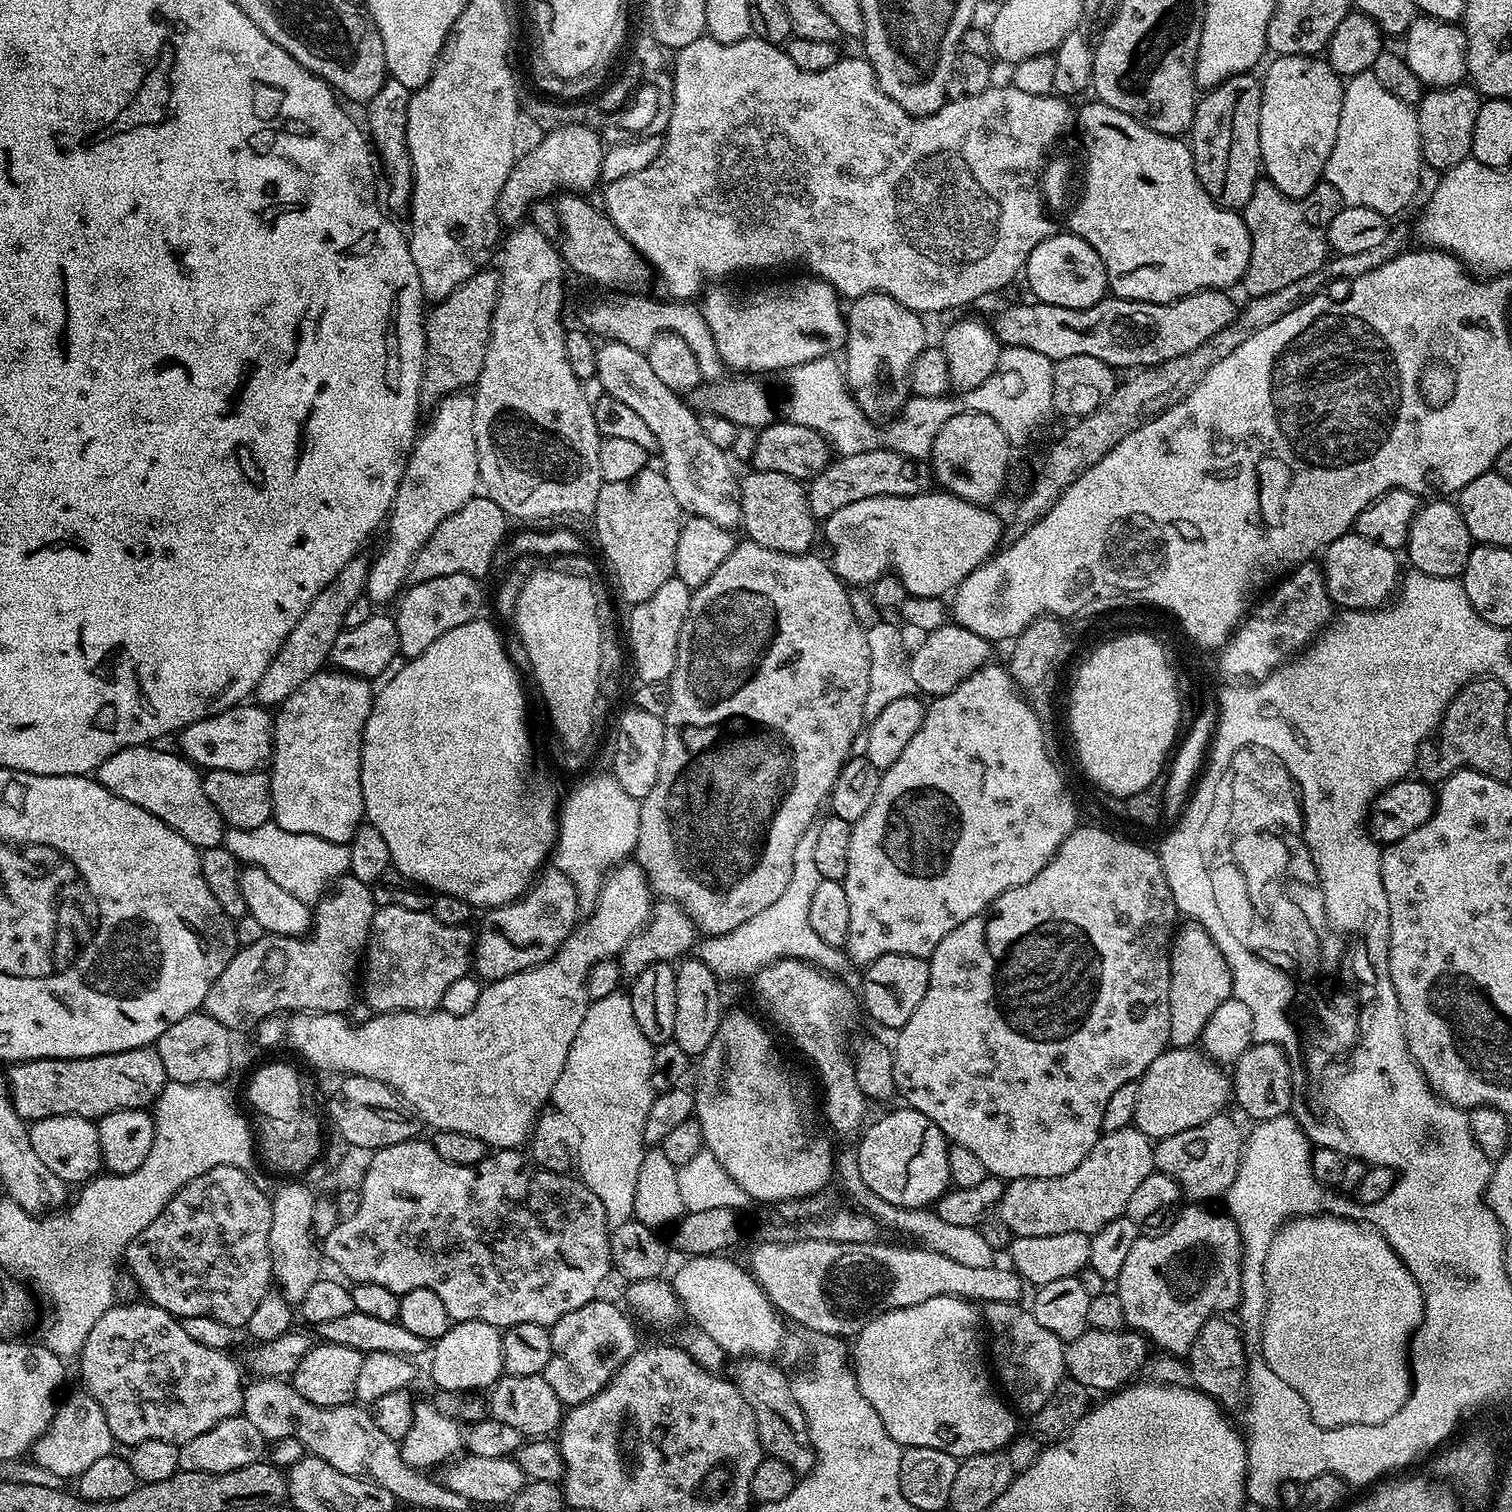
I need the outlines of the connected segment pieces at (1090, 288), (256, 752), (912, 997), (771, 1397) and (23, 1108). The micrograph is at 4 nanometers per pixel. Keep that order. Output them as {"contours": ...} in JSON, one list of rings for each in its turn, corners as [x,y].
{"contours":[[[[1057,231],[1046,237],[1038,246],[1034,246],[1027,264],[1024,265],[1023,275],[1028,276],[1028,288],[1036,295],[1033,297],[1039,303],[1066,306],[1067,308],[1089,308],[1105,299],[1106,293],[1109,291],[1110,278],[1106,274],[1106,266],[1102,262],[1102,258],[1098,258],[1098,250],[1094,250],[1094,246],[1090,246],[1090,242],[1073,236],[1071,231],[1063,231]]],[[[241,702],[235,708],[214,714],[186,726],[179,733],[179,751],[185,760],[204,770],[258,772],[272,762],[272,725],[274,716],[267,707],[255,702]]],[[[882,954],[873,964],[867,965],[862,972],[863,980],[859,988],[862,997],[862,1008],[868,1011],[872,1020],[877,1020],[884,1028],[898,1030],[910,1022],[910,1014],[918,1010],[930,982],[928,960],[922,956],[910,954]]],[[[746,1356],[735,1361],[730,1379],[746,1398],[754,1414],[760,1446],[768,1456],[786,1462],[798,1474],[807,1474],[816,1464],[816,1451],[812,1449],[806,1418],[802,1406],[794,1399],[789,1373],[784,1373],[771,1359],[763,1356]]],[[[155,1047],[135,1048],[77,1060],[22,1060],[6,1073],[14,1110],[26,1122],[51,1116],[81,1116],[93,1122],[118,1110],[155,1105],[168,1080]]]]}

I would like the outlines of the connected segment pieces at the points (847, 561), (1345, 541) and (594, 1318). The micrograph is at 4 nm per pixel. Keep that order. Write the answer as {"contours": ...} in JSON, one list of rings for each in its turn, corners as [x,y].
{"contours":[[[[935,491],[908,497],[863,498],[826,517],[822,524],[822,540],[828,543],[832,568],[845,585],[864,586],[891,570],[899,576],[908,596],[944,598],[1001,547],[1004,524],[991,512],[991,507],[966,502],[951,492]]],[[[1355,534],[1339,536],[1323,549],[1323,556],[1322,571],[1328,597],[1333,605],[1344,610],[1385,607],[1393,599],[1402,579],[1400,564],[1396,561],[1397,553],[1378,542],[1370,542],[1370,538]]],[[[597,1298],[578,1310],[570,1310],[570,1314],[558,1318],[558,1322],[551,1325],[552,1353],[542,1375],[546,1378],[546,1382],[550,1382],[554,1394],[558,1394],[561,1404],[571,1406],[594,1398],[594,1394],[601,1392],[612,1381],[616,1371],[636,1353],[638,1347],[636,1332],[632,1329],[631,1322],[624,1317],[625,1309],[621,1308],[607,1304],[604,1298]]]]}

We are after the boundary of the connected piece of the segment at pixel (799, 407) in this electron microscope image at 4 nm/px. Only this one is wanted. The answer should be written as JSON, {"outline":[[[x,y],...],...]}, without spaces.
{"outline":[[[832,354],[799,364],[797,368],[789,368],[787,376],[787,419],[798,426],[810,426],[810,430],[822,434],[835,451],[837,448],[836,452],[841,457],[881,448],[900,452],[901,455],[917,462],[927,461],[932,455],[934,438],[950,415],[947,399],[908,398],[895,416],[883,426],[877,427],[857,406],[852,393],[846,387],[846,376],[842,371],[841,361]]]}

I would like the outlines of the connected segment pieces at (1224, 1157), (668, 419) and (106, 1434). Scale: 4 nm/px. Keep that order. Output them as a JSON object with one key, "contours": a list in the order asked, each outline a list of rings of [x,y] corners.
{"contours":[[[[1221,1114],[1202,1122],[1202,1126],[1190,1126],[1190,1130],[1182,1130],[1182,1134],[1170,1134],[1170,1138],[1155,1141],[1152,1163],[1155,1171],[1178,1182],[1181,1193],[1189,1201],[1212,1202],[1215,1196],[1216,1199],[1223,1197],[1232,1185],[1234,1174],[1238,1174],[1244,1142],[1239,1126],[1228,1114]]],[[[617,340],[601,343],[597,347],[596,353],[598,354],[596,380],[604,387],[603,391],[607,395],[618,398],[618,402],[626,402],[626,406],[630,406],[630,410],[636,411],[641,416],[642,422],[646,422],[646,426],[650,426],[654,438],[658,438],[660,447],[658,459],[664,463],[662,465],[664,477],[666,482],[670,482],[670,491],[674,493],[674,498],[678,498],[681,513],[710,518],[710,522],[715,522],[723,528],[739,529],[744,519],[740,505],[740,480],[732,473],[733,461],[730,459],[729,453],[725,449],[714,446],[714,442],[710,442],[710,438],[706,438],[700,425],[700,416],[685,401],[685,405],[680,401],[683,400],[681,393],[672,392],[670,386],[664,385],[654,375],[654,370],[645,353],[634,350]]],[[[79,1391],[57,1403],[52,1424],[30,1449],[33,1463],[60,1476],[64,1482],[79,1478],[82,1470],[87,1470],[96,1459],[106,1458],[114,1452],[114,1441],[102,1406],[98,1406],[87,1391]]]]}

